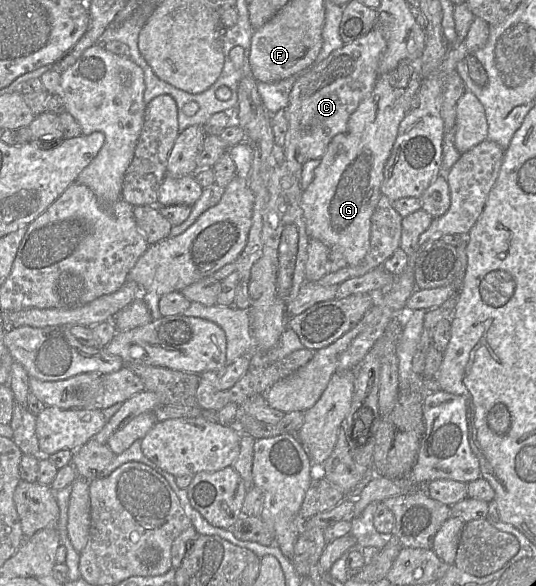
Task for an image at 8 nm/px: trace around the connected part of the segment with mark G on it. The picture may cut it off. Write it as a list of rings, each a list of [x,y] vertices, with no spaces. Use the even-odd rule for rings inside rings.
[[[421,58],[405,59],[396,69],[379,76],[372,92],[351,114],[345,131],[332,138],[314,171],[311,184],[301,195],[301,208],[309,238],[319,240],[329,248],[339,247],[348,266],[359,265],[369,250],[371,217],[382,196],[380,187],[384,166],[396,140],[399,125],[413,107],[423,80]]]

